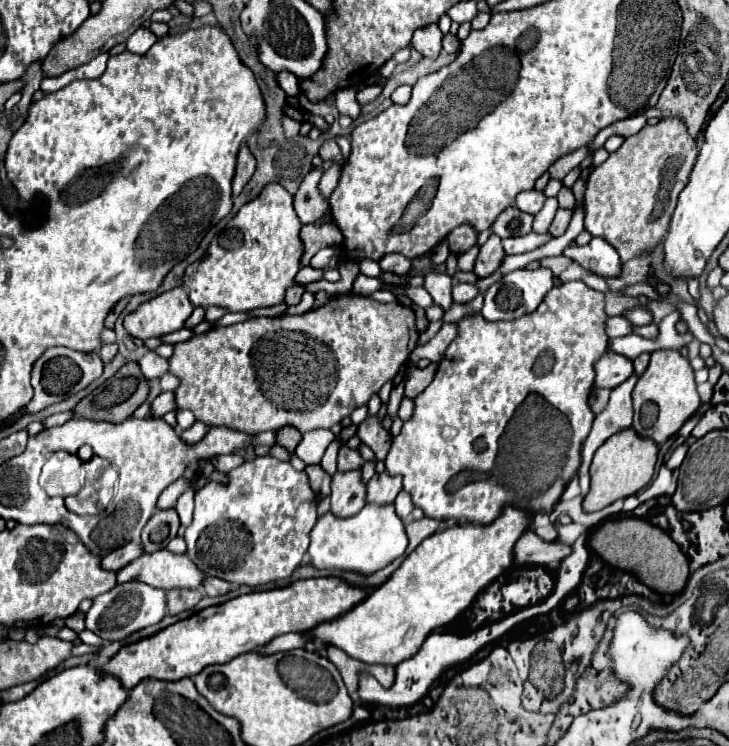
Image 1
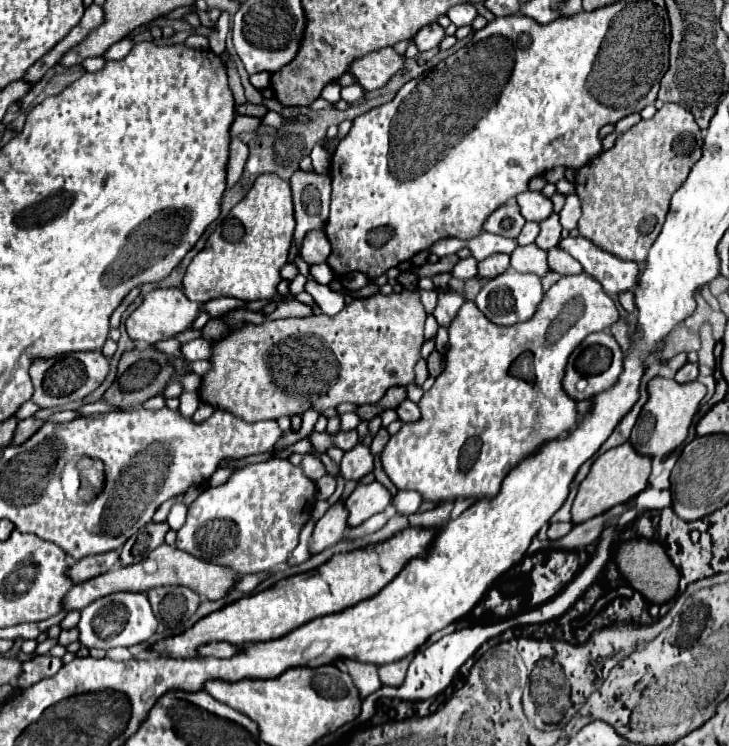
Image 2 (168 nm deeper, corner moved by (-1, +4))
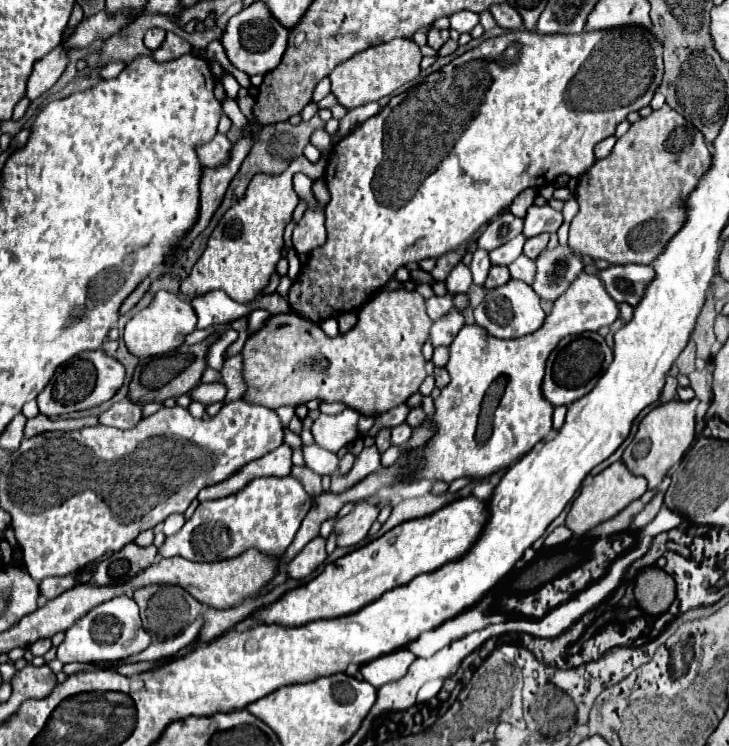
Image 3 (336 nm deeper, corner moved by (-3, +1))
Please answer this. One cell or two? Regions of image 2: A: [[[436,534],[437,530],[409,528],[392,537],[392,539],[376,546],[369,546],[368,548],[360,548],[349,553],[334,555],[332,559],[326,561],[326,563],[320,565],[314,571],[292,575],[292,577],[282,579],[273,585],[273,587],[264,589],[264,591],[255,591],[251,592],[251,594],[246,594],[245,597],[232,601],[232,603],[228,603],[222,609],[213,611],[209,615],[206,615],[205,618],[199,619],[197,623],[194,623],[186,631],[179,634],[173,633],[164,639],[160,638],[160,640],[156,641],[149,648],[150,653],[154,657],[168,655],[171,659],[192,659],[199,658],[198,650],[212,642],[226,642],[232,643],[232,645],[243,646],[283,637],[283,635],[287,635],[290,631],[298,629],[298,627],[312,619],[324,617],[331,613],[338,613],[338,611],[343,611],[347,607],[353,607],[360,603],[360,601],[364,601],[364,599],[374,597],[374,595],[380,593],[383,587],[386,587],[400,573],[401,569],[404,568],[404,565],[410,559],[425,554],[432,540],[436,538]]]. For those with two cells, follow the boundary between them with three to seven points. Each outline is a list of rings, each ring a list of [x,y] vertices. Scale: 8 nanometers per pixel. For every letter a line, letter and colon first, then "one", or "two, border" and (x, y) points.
A: one

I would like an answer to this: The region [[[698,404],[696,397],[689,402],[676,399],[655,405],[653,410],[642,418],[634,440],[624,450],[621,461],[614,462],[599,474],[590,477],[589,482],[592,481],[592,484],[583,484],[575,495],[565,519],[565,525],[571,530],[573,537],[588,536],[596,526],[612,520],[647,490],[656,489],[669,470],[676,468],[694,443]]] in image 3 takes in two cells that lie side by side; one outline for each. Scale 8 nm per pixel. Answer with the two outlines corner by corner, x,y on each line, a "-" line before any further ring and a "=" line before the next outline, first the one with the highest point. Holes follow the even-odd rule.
696,397
689,402
676,399
655,405
653,410
642,418
634,440
622,454
621,462
634,476
646,478
647,490
656,489
669,470
676,468
676,465
683,460
685,452
693,445
698,404
699,400
=
621,461
614,462
599,474
590,477
590,481
592,481
590,486
587,485
588,483
583,484
583,487
575,495
570,506
570,512
565,519
565,525
571,530
573,537
588,536
589,532
596,526
612,520
619,512
625,510
631,502
638,500
647,491
646,478
634,476

